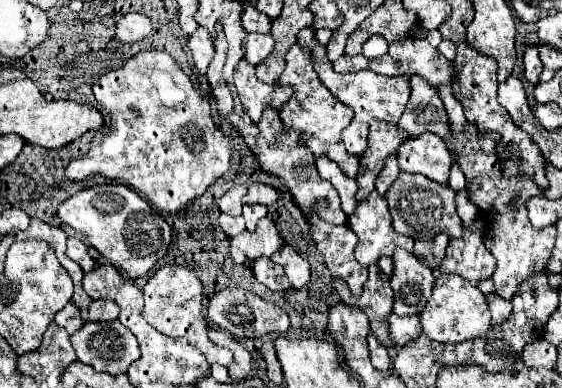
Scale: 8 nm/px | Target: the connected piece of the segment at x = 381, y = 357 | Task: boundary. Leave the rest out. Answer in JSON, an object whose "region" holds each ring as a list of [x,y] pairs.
{"region":[[[373,334],[367,336],[367,342],[369,342],[369,352],[371,352],[371,362],[373,362],[373,366],[375,366],[377,370],[381,370],[381,372],[389,370],[389,368],[391,368],[391,358],[389,358],[389,354],[387,354],[387,348],[381,346]]]}

